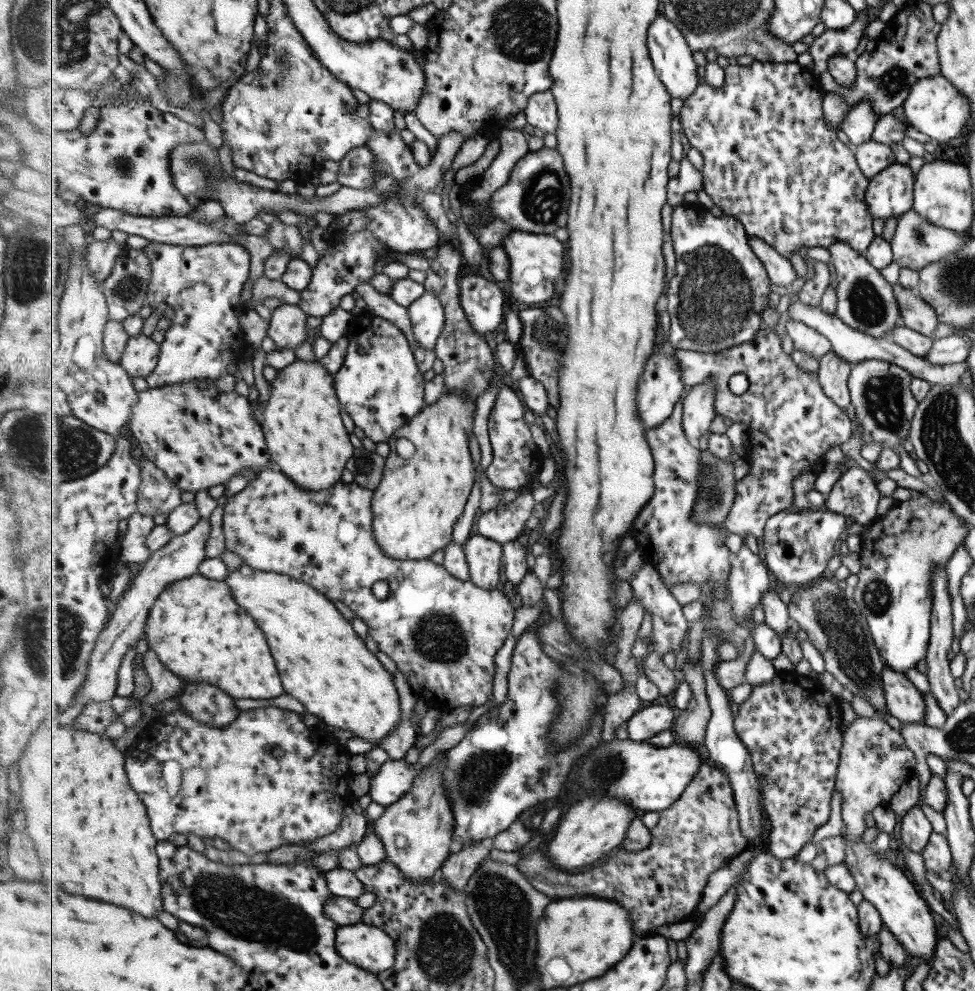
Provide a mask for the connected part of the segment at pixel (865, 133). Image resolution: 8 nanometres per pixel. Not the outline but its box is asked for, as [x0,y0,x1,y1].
[840,99,879,150]

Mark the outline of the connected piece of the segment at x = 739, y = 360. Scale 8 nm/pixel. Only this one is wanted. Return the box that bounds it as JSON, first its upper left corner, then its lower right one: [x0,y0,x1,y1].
[670,326,851,540]

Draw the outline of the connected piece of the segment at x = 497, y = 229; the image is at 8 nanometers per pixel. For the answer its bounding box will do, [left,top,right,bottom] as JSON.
[460,126,531,251]

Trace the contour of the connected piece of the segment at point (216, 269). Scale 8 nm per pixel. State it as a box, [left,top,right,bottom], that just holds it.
[143,241,252,388]

